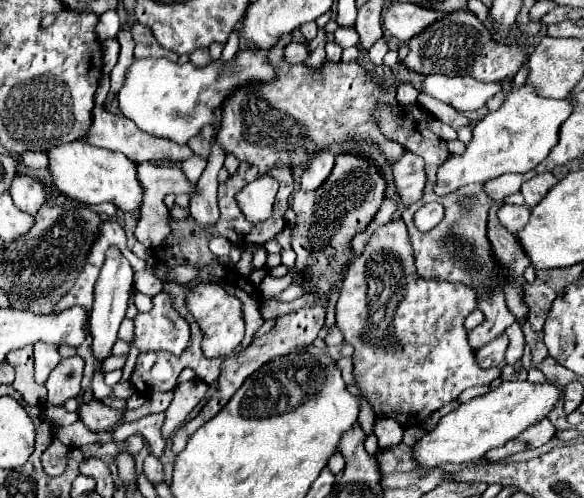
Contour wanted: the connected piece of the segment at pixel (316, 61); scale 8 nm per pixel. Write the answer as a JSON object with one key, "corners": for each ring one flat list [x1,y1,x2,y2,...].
{"corners":[[319,29,317,37,311,43,307,43,309,57,307,57,307,61,303,61,305,67,311,67,311,69,317,69,319,71,327,63,327,59,325,59,325,43,327,43,325,29]]}

